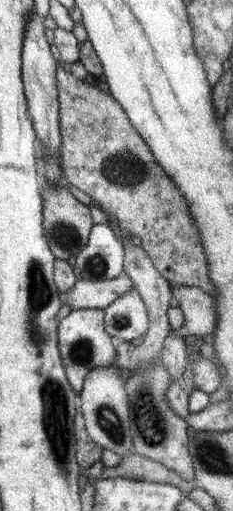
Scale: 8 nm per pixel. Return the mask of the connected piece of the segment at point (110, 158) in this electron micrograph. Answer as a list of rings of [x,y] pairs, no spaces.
[[[57,62],[57,88],[59,101],[59,124],[61,144],[59,160],[63,184],[73,185],[88,197],[96,201],[103,211],[112,213],[119,221],[119,227],[130,234],[140,237],[141,248],[148,254],[154,267],[170,284],[184,287],[198,287],[214,297],[214,282],[210,282],[208,258],[199,240],[193,217],[189,214],[185,197],[171,183],[161,165],[154,159],[146,142],[138,135],[123,107],[102,88],[87,84],[84,79],[76,78],[72,72],[67,73]]]

